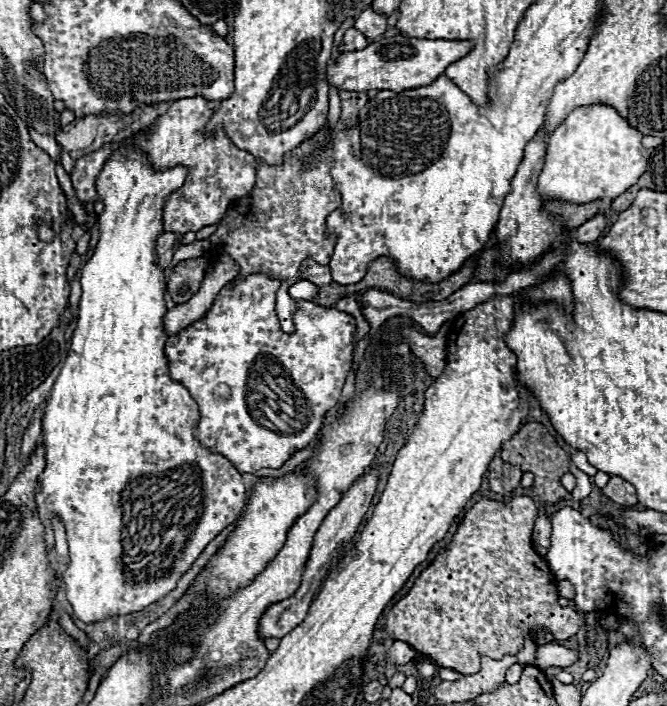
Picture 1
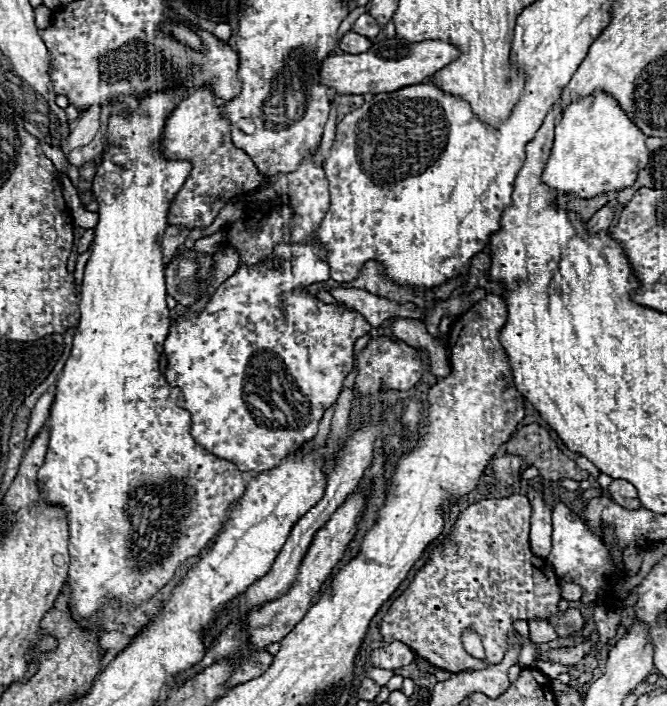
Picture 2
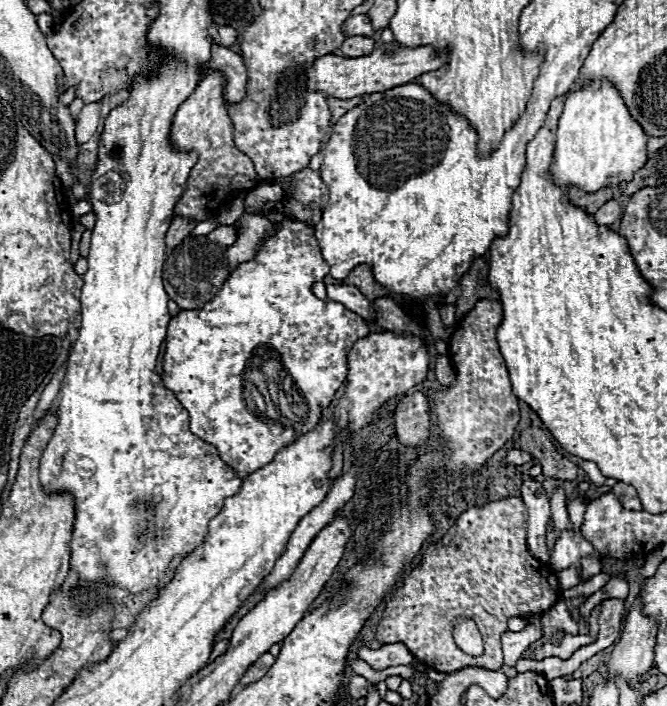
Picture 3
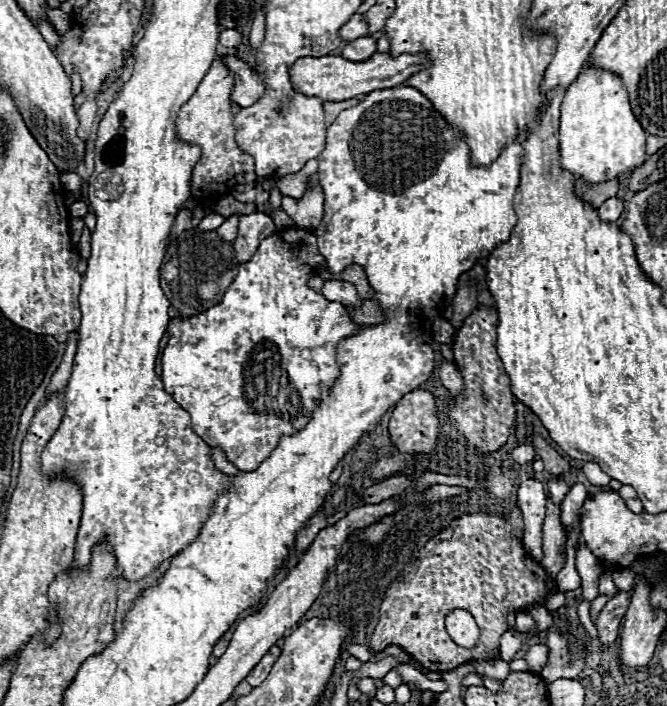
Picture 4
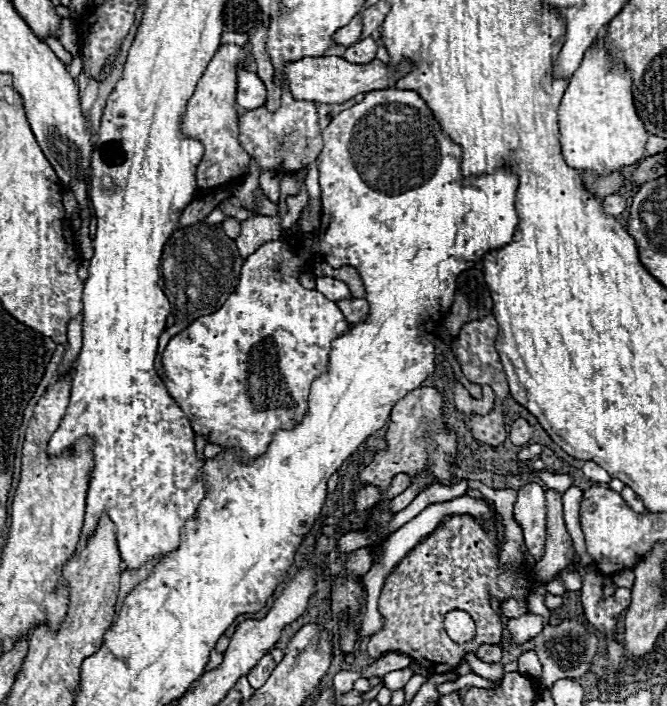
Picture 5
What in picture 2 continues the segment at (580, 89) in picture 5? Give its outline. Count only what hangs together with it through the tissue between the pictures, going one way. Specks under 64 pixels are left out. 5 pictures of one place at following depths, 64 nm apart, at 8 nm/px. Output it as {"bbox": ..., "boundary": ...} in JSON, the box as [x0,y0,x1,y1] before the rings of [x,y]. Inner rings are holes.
{"bbox":[542,92,650,198],"boundary":[[[594,92],[570,102],[564,108],[562,120],[556,124],[554,146],[542,180],[558,192],[592,198],[632,186],[638,172],[648,166],[648,160],[650,152],[642,130],[626,116],[610,94]]]}

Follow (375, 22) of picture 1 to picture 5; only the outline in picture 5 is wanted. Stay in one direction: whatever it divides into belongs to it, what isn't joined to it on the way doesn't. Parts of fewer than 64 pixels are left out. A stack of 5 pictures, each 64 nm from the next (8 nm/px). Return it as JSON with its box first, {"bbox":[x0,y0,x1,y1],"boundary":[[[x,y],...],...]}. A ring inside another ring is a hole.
{"bbox":[332,14,362,46],"boundary":[[[358,14],[348,26],[340,28],[334,36],[332,36],[332,42],[336,44],[344,44],[344,46],[350,46],[354,42],[358,42],[358,36],[362,34],[362,16]]]}

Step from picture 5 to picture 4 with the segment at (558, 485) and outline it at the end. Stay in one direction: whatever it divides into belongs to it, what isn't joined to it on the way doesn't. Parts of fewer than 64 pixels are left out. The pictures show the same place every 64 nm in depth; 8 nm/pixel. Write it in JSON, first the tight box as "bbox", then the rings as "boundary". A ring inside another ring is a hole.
{"bbox":[547,477,570,504],"boundary":[[[559,477],[547,481],[547,484],[549,497],[554,500],[556,504],[560,504],[560,502],[562,502],[562,498],[566,496],[566,492],[570,490],[570,486],[568,486],[568,484]]]}

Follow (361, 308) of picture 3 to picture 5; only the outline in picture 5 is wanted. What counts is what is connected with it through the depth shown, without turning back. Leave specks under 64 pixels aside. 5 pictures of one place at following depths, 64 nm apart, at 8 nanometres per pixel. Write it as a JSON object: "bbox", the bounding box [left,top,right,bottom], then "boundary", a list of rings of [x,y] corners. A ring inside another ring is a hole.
{"bbox":[316,278,350,302],"boundary":[[[316,278],[316,290],[322,292],[328,300],[332,302],[338,302],[342,298],[350,298],[350,292],[348,292],[348,286],[342,282],[342,280],[336,280],[336,278]]]}

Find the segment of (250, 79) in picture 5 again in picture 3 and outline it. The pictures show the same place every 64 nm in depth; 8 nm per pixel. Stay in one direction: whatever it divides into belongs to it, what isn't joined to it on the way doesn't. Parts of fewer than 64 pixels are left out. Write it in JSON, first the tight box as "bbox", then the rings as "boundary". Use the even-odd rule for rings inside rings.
{"bbox":[206,44,248,102],"boundary":[[[214,44],[212,48],[212,60],[206,66],[206,72],[220,70],[226,76],[226,100],[238,102],[246,96],[246,84],[248,84],[248,72],[244,60],[232,52],[230,48]]]}

